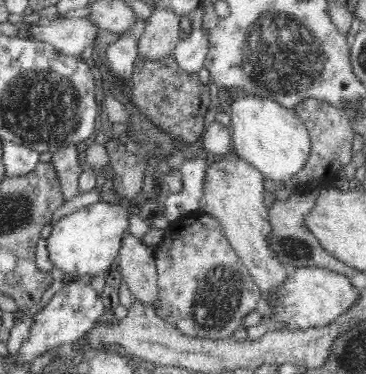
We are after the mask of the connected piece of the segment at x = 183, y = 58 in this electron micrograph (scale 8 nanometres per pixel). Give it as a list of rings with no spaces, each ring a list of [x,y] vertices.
[[[193,28],[189,36],[179,40],[173,51],[178,67],[187,73],[198,73],[205,65],[209,51],[209,30]]]

